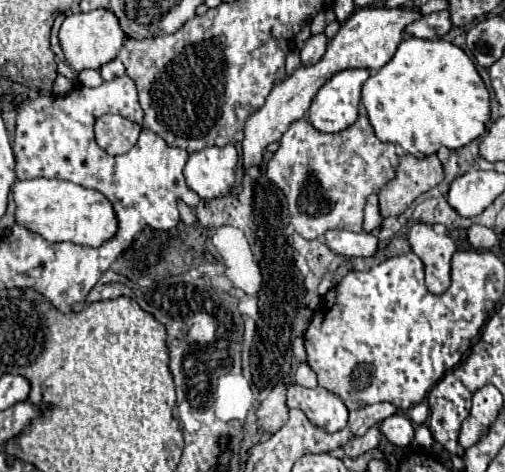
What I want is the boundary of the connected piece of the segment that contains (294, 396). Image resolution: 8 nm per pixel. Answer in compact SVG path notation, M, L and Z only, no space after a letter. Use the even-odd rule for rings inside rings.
M292 383L288 389L288 407L304 411L306 417L320 429L326 429L326 433L344 429L348 421L346 405L334 393L322 387L306 389Z

